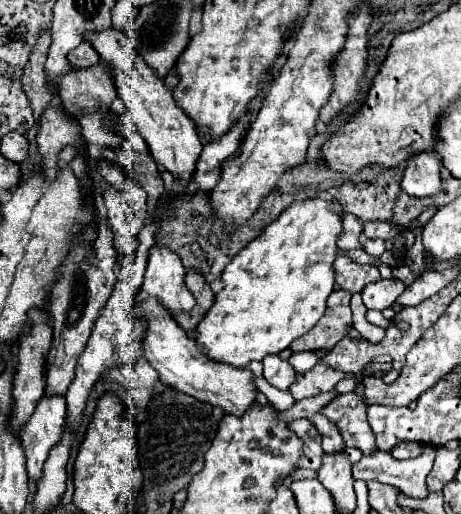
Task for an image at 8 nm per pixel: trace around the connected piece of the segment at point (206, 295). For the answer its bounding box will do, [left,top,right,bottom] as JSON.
[185,268,213,312]

